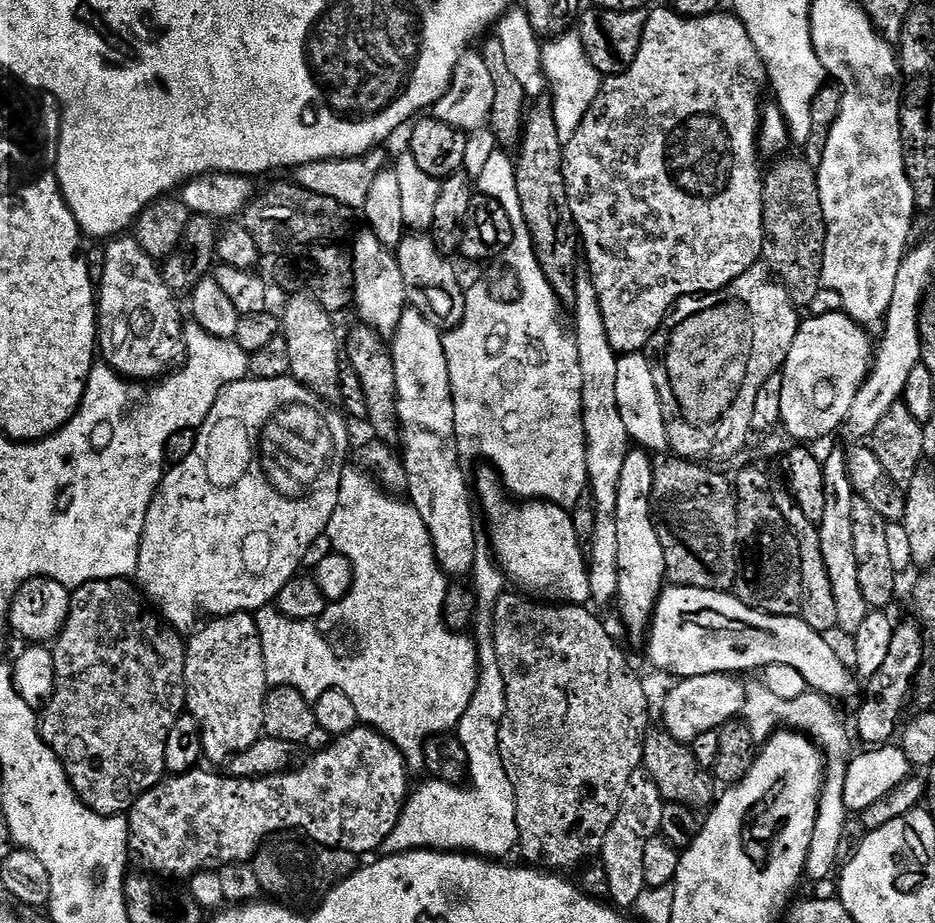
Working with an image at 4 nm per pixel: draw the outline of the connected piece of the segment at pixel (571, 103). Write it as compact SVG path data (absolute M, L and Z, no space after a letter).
M575 31L549 39L543 45L543 50L542 66L544 79L550 89L554 123L558 126L558 138L566 142L574 138L578 126L582 126L582 118L586 118L594 98L598 98L602 77L590 58L586 58L586 50Z

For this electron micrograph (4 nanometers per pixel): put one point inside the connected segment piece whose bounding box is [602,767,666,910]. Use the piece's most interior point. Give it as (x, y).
(640, 814)

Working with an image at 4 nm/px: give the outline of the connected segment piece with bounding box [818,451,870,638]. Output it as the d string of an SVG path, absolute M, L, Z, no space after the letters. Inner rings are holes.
M843 451L823 457L824 485L826 486L826 510L819 522L822 538L822 562L826 562L826 574L830 574L830 587L834 589L834 610L838 614L837 629L852 638L858 626L869 614L866 598L862 598L862 585L858 582L858 557L854 555L854 502L858 498L852 491L848 477L846 456Z

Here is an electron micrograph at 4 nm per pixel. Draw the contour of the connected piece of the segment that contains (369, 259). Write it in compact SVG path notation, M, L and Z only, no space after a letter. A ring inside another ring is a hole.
M369 230L355 233L356 241L350 244L350 255L354 266L354 312L367 328L372 328L378 335L391 338L398 330L398 322L409 307L406 284L402 278L402 270L396 260L396 253L387 248Z

